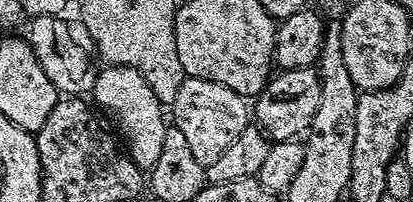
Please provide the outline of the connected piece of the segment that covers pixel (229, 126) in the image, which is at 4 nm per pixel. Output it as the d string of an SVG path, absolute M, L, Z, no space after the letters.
M184 78L181 89L177 89L177 97L170 104L169 115L173 125L185 133L189 145L193 149L193 157L201 161L206 169L213 165L217 157L221 157L233 141L249 126L249 103L244 96L238 95L229 85L221 85L212 79Z

